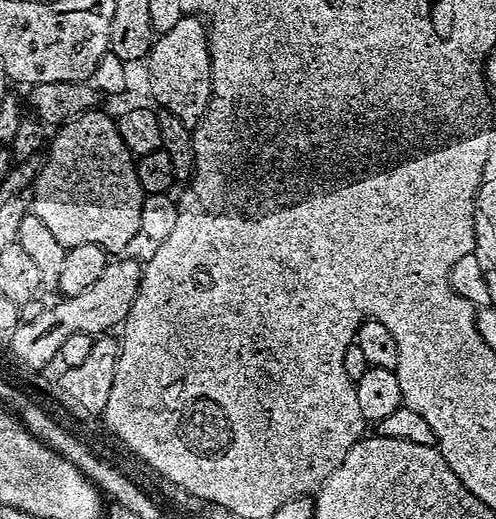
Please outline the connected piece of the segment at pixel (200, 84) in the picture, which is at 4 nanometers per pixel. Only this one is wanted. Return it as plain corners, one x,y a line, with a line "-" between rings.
186,16
171,28
171,32
158,34
153,39
147,59
149,65
149,94
160,109
171,112
184,126
195,127
203,120
213,91
209,31
199,18

